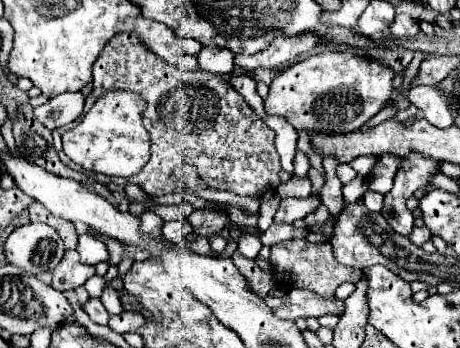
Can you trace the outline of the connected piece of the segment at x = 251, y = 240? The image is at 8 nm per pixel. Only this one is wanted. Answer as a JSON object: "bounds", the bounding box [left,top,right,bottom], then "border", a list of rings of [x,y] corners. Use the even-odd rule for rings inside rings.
{"bounds":[238,233,262,259],"border":[[[243,233],[238,240],[238,251],[248,259],[255,259],[262,248],[262,243],[255,235]]]}

